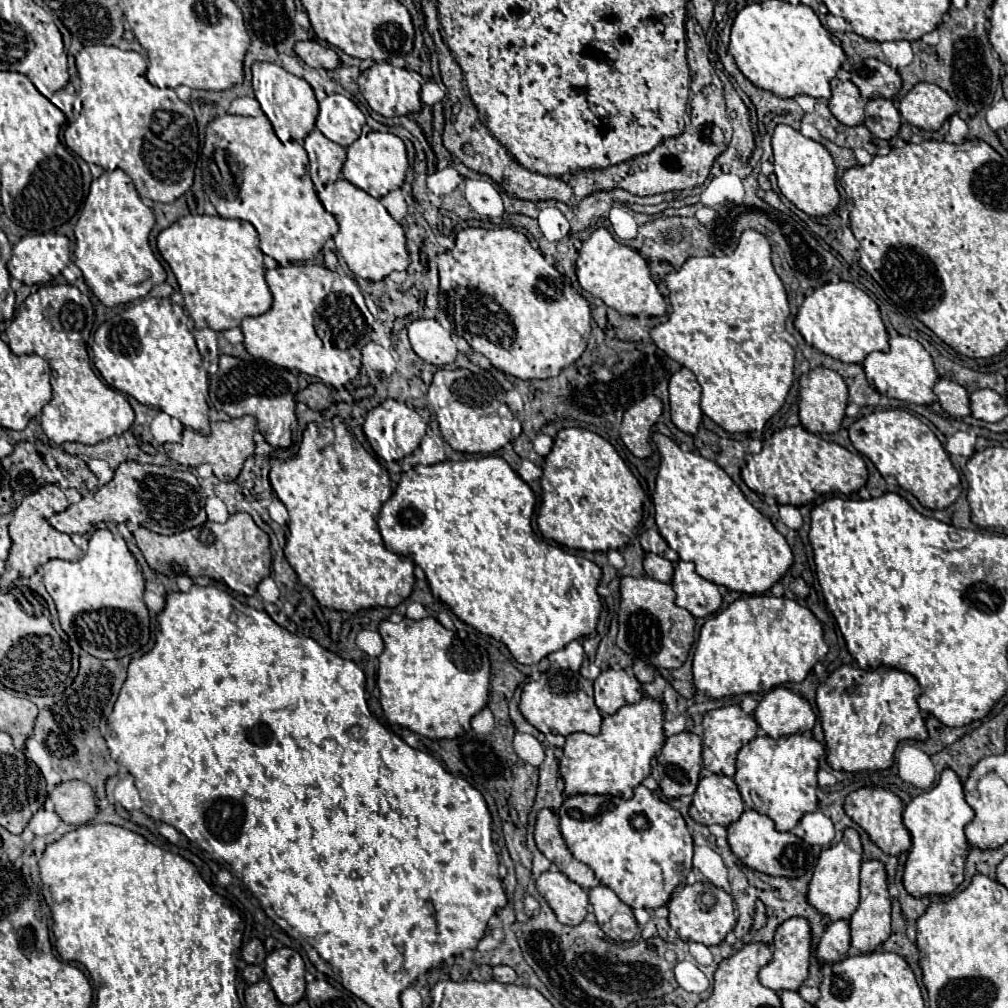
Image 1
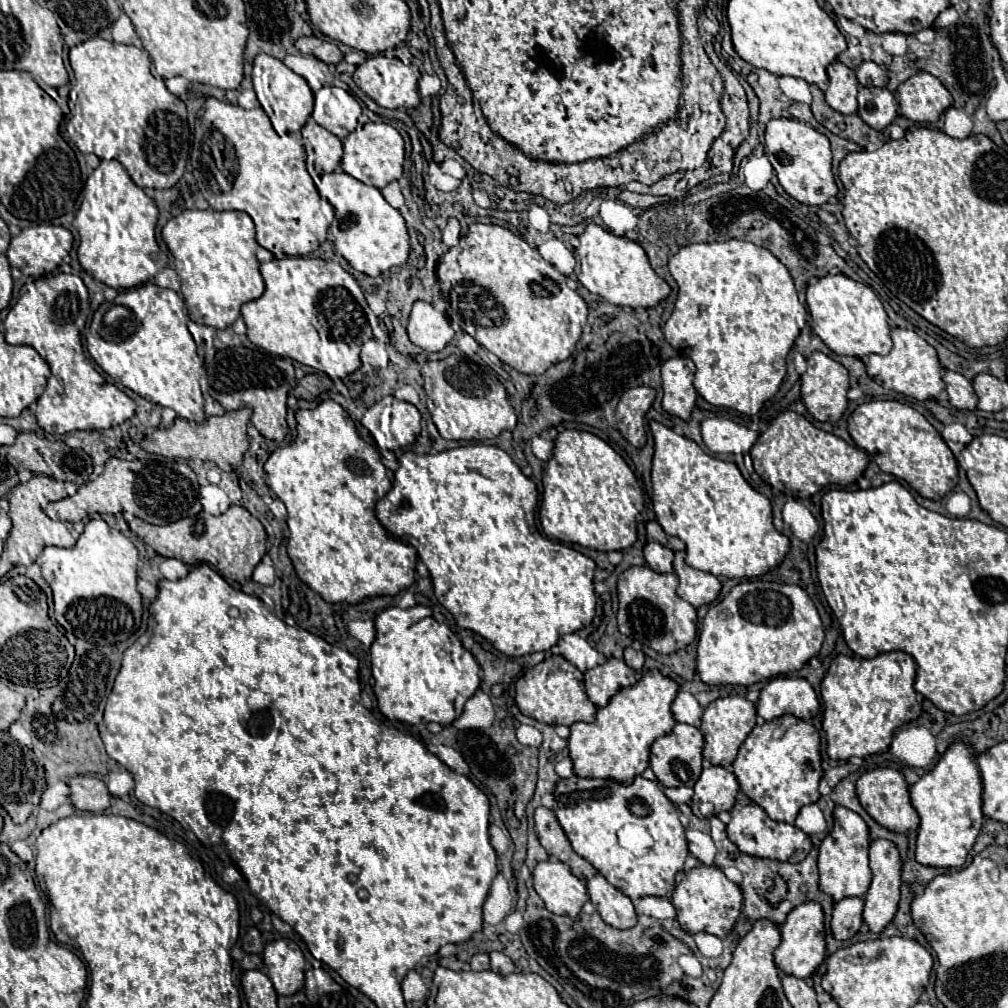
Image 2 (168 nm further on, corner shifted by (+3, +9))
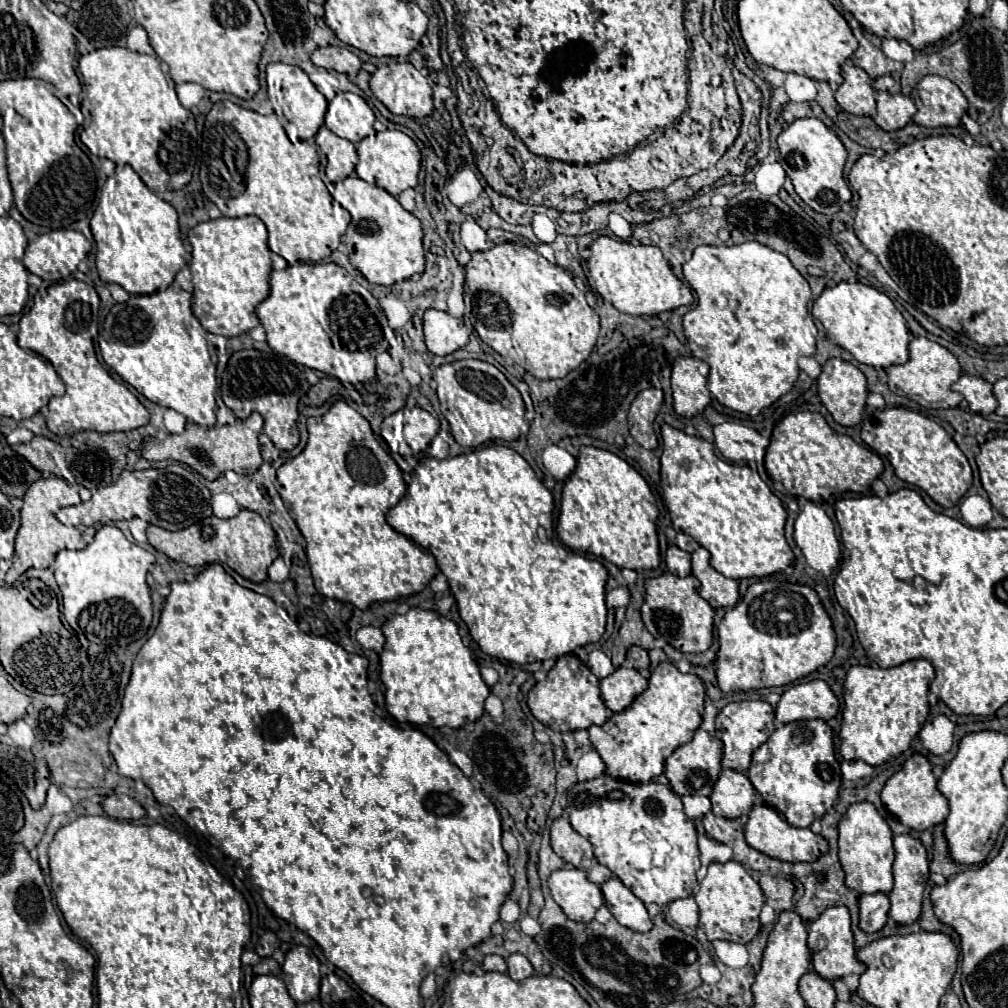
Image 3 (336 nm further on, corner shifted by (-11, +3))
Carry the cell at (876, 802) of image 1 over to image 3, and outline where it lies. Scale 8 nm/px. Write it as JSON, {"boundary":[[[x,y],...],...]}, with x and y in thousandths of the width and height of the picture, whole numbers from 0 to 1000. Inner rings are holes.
{"boundary":[[[905,749],[897,761],[887,767],[875,781],[873,793],[879,799],[879,803],[891,811],[891,814],[905,824],[919,824],[931,816],[935,816],[940,809],[940,797],[929,783],[929,771],[925,769],[925,761],[919,751]]]}

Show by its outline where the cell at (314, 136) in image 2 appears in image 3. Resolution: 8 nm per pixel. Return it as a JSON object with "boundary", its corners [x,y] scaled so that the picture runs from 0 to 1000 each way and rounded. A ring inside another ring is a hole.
{"boundary":[[[317,126],[317,130],[313,132],[313,142],[325,156],[323,174],[327,180],[337,180],[351,174],[355,154],[347,140],[331,134],[325,126]]]}

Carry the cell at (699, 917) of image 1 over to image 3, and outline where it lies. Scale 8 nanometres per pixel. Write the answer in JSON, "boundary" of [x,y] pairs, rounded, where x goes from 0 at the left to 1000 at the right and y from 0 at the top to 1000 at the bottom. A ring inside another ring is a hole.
{"boundary":[[[730,854],[706,856],[698,872],[694,874],[694,882],[688,888],[688,892],[694,902],[692,922],[700,926],[702,934],[720,932],[728,936],[742,936],[750,930],[754,922],[752,906],[758,898],[758,888],[754,878],[746,872],[746,868],[734,856]]]}

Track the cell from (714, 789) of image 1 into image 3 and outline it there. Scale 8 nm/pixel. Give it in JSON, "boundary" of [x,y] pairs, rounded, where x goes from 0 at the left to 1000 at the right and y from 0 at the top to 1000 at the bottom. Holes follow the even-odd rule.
{"boundary":[[[716,763],[704,789],[706,807],[720,813],[742,809],[748,791],[750,791],[750,783],[746,781],[742,771],[730,767],[728,763]]]}

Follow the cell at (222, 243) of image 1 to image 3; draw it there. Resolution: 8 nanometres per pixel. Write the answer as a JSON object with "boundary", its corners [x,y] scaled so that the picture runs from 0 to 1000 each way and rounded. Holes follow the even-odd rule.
{"boundary":[[[216,215],[216,217],[196,221],[192,227],[188,227],[187,239],[190,243],[190,261],[188,261],[190,281],[192,281],[190,309],[194,316],[200,320],[200,324],[208,330],[222,332],[222,334],[234,334],[238,330],[246,330],[248,326],[252,326],[258,320],[252,307],[268,293],[270,249],[266,245],[264,223],[256,215],[238,215],[238,217]]]}

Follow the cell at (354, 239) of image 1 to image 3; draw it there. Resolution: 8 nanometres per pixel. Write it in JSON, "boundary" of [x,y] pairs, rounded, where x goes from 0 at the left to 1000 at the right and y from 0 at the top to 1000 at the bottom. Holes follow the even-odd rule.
{"boundary":[[[316,147],[319,164],[318,178],[328,194],[349,213],[345,229],[341,233],[341,241],[345,245],[345,255],[349,265],[353,265],[367,281],[375,283],[391,283],[397,281],[422,267],[422,251],[419,247],[419,225],[417,219],[403,209],[385,189],[365,184],[357,180],[352,166],[351,174],[337,180],[327,180],[323,174],[325,156]]]}

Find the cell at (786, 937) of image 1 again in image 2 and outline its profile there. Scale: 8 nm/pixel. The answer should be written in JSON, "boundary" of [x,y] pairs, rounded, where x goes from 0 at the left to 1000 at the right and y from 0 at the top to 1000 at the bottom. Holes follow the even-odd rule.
{"boundary":[[[796,896],[782,906],[780,916],[774,920],[776,936],[768,945],[770,957],[788,969],[804,969],[812,957],[819,951],[819,920],[817,920],[817,904],[812,896]]]}

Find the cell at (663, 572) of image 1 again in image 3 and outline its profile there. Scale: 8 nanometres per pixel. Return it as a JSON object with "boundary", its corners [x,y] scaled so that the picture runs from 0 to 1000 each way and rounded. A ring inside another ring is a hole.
{"boundary":[[[665,541],[663,547],[661,547],[659,557],[661,557],[661,563],[667,570],[671,570],[671,572],[685,570],[685,549],[677,547],[675,543]]]}

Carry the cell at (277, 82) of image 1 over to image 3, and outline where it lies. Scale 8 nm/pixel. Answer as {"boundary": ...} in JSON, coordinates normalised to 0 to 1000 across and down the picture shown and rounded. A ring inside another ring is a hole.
{"boundary":[[[268,63],[264,66],[264,82],[266,82],[266,98],[270,100],[272,112],[276,114],[278,122],[282,124],[290,142],[306,140],[313,134],[313,130],[321,124],[321,114],[325,108],[323,96],[312,86],[306,74],[292,64],[284,63]]]}

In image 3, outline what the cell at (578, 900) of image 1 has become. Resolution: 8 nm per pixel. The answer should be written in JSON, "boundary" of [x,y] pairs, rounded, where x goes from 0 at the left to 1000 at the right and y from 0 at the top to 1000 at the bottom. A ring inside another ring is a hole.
{"boundary":[[[569,860],[548,864],[544,880],[548,892],[558,900],[560,908],[567,914],[583,916],[589,912],[589,906],[599,898],[595,880],[583,874],[579,864]]]}

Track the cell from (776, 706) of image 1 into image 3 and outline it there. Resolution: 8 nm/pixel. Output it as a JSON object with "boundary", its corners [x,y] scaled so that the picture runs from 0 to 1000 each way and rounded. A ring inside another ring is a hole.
{"boundary":[[[800,676],[780,684],[770,699],[770,715],[786,717],[798,713],[825,713],[831,707],[831,693],[825,684],[813,676]]]}

